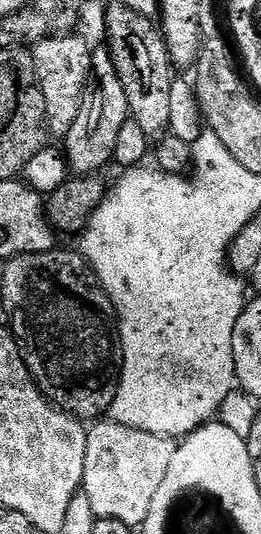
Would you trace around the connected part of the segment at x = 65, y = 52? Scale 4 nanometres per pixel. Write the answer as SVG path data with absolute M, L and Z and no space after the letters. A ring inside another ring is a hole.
M75 35L51 36L33 48L35 73L45 98L47 131L52 137L67 137L73 122L77 122L77 114L81 114L81 102L87 93L87 81L91 79L92 45L87 45L81 37Z

